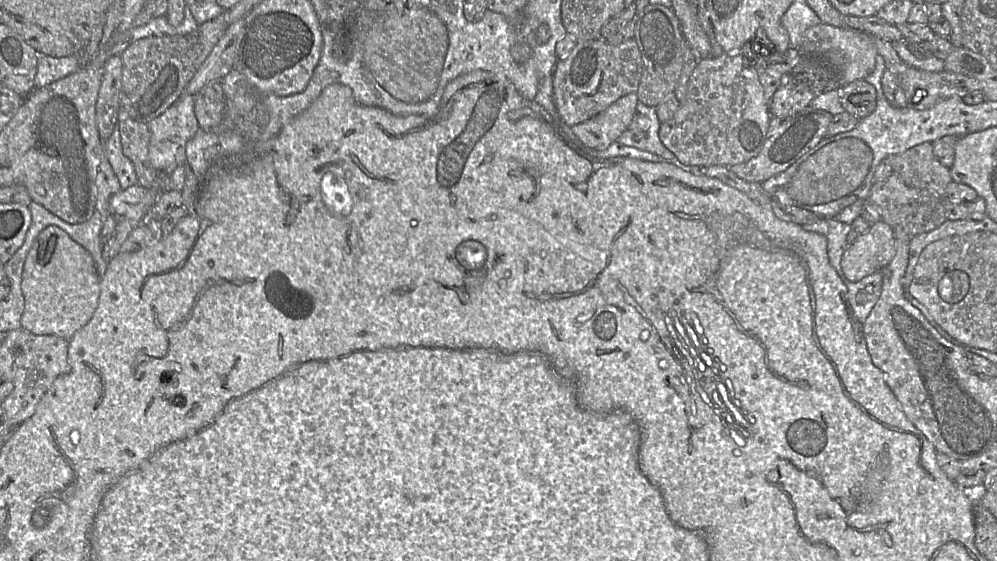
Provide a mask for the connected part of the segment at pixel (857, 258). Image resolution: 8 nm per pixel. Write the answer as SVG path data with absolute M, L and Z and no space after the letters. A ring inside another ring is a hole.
M879 220L847 246L841 259L842 272L849 281L857 282L882 270L895 251L896 238L892 228Z

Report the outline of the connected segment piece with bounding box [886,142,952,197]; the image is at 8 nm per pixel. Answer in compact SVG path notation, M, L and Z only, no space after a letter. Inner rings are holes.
M931 142L917 145L904 153L895 154L886 158L893 173L897 174L908 186L928 190L939 196L945 196L946 187L952 181L950 169L943 166L933 153Z

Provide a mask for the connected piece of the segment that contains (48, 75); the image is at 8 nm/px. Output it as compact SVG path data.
M37 53L37 72L34 79L35 88L44 87L83 68L80 55L52 57Z

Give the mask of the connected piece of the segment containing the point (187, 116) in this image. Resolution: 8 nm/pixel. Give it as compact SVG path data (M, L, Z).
M182 95L163 114L148 122L150 130L149 160L159 173L170 175L178 166L187 162L186 144L200 129L195 115L194 95Z

